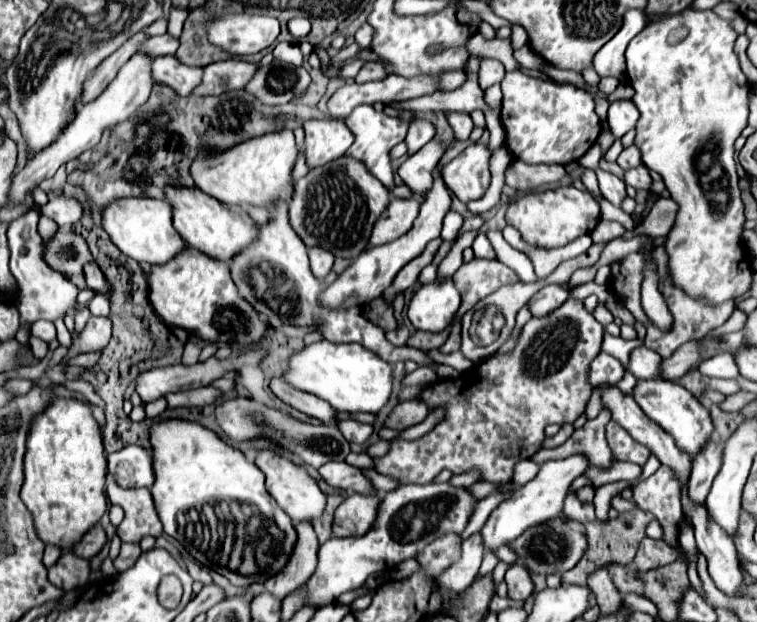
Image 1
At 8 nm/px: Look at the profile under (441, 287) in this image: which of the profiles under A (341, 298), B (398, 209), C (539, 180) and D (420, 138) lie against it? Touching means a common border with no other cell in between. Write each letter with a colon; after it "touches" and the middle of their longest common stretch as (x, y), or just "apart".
A: apart
B: apart
C: apart
D: apart

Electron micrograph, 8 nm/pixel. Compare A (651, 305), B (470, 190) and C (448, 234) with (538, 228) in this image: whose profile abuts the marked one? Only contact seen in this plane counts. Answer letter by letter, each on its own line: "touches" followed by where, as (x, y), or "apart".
A: apart
B: apart
C: apart

